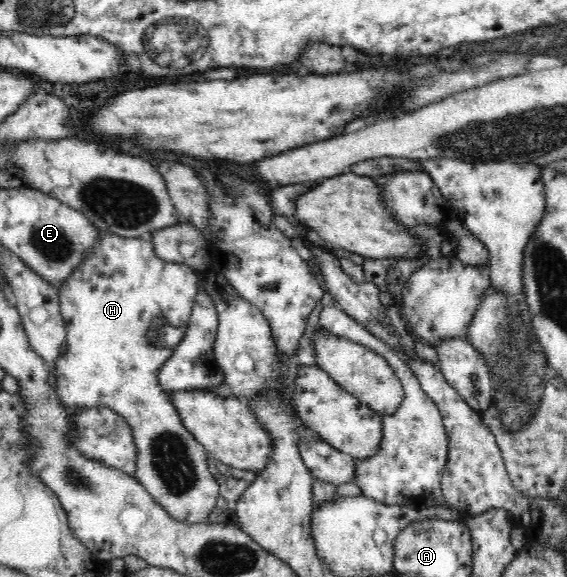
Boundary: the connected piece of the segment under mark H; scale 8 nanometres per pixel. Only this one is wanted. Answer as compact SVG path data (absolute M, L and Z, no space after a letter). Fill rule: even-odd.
M100 231L98 242L92 246L86 260L74 268L58 290L61 316L66 325L67 350L56 359L54 376L55 391L64 405L78 411L107 406L126 419L137 446L135 477L172 519L190 524L208 522L217 508L219 482L209 471L206 449L182 424L169 392L159 385L158 369L170 358L170 353L152 346L146 332L156 318L165 320L168 325L186 327L196 302L198 280L199 273L187 263L158 258L153 241L147 237L126 238Z

